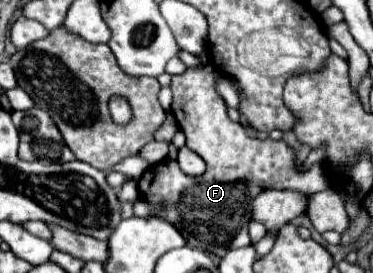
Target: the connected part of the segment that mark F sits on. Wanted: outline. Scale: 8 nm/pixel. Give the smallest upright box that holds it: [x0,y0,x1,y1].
[139,65,331,257]

